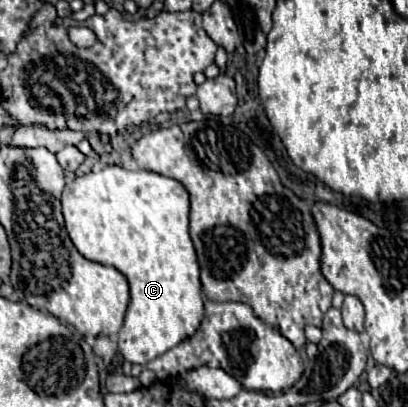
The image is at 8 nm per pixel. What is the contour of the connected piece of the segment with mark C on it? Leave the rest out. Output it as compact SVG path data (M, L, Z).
M106 166L66 184L62 192L62 214L66 230L84 258L114 266L128 278L132 300L118 336L118 352L124 360L132 364L146 364L194 336L204 318L204 298L200 266L188 232L190 196L178 180L146 170L132 172L122 166Z

